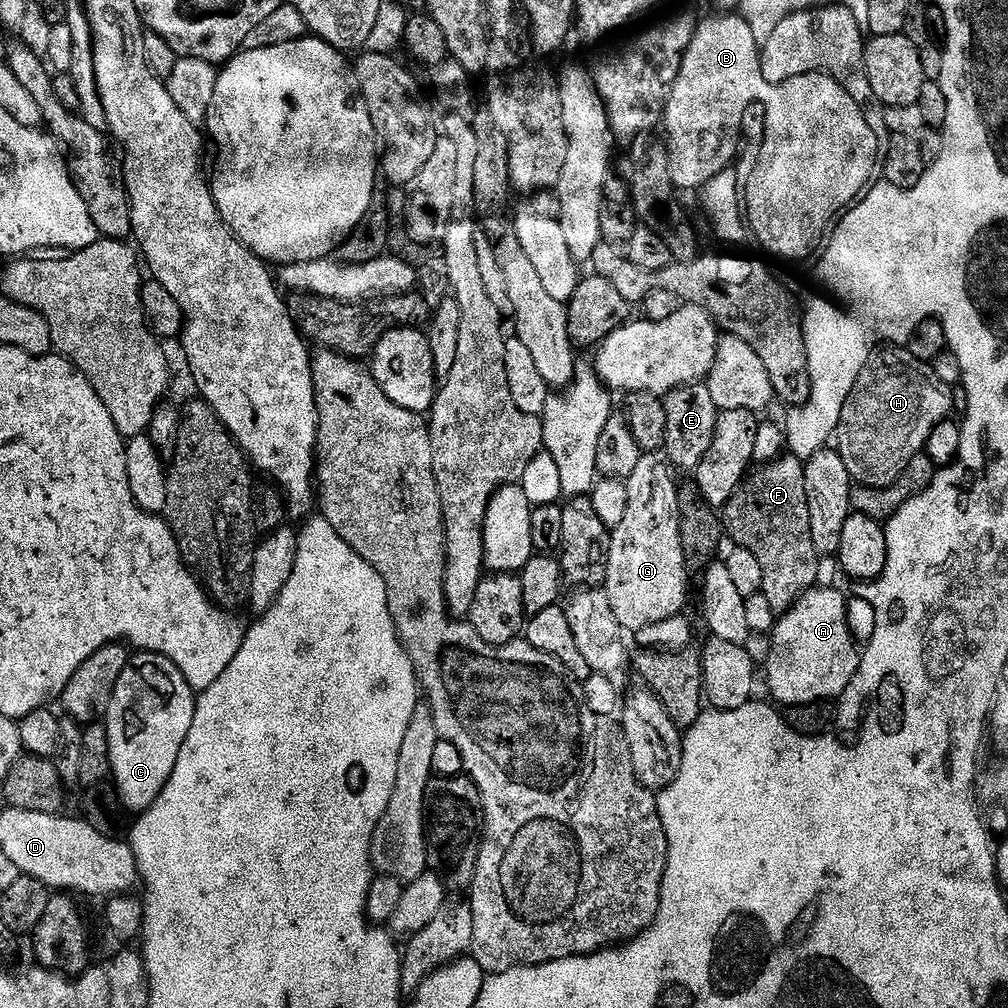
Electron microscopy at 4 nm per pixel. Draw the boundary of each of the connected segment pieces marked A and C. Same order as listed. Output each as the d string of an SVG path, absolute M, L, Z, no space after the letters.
M815 587L804 593L789 612L777 619L770 633L768 692L785 709L839 701L858 670L862 652L852 641L848 600L838 591L835 587Z
M140 652L131 657L126 670L122 670L122 678L118 678L118 686L114 686L114 698L106 717L110 738L111 779L125 809L133 808L136 814L143 813L160 797L164 787L170 782L170 776L174 774L174 766L178 766L178 754L182 754L186 734L190 734L195 709L196 696L192 687L188 685L178 666L174 666L174 662L157 652Z

